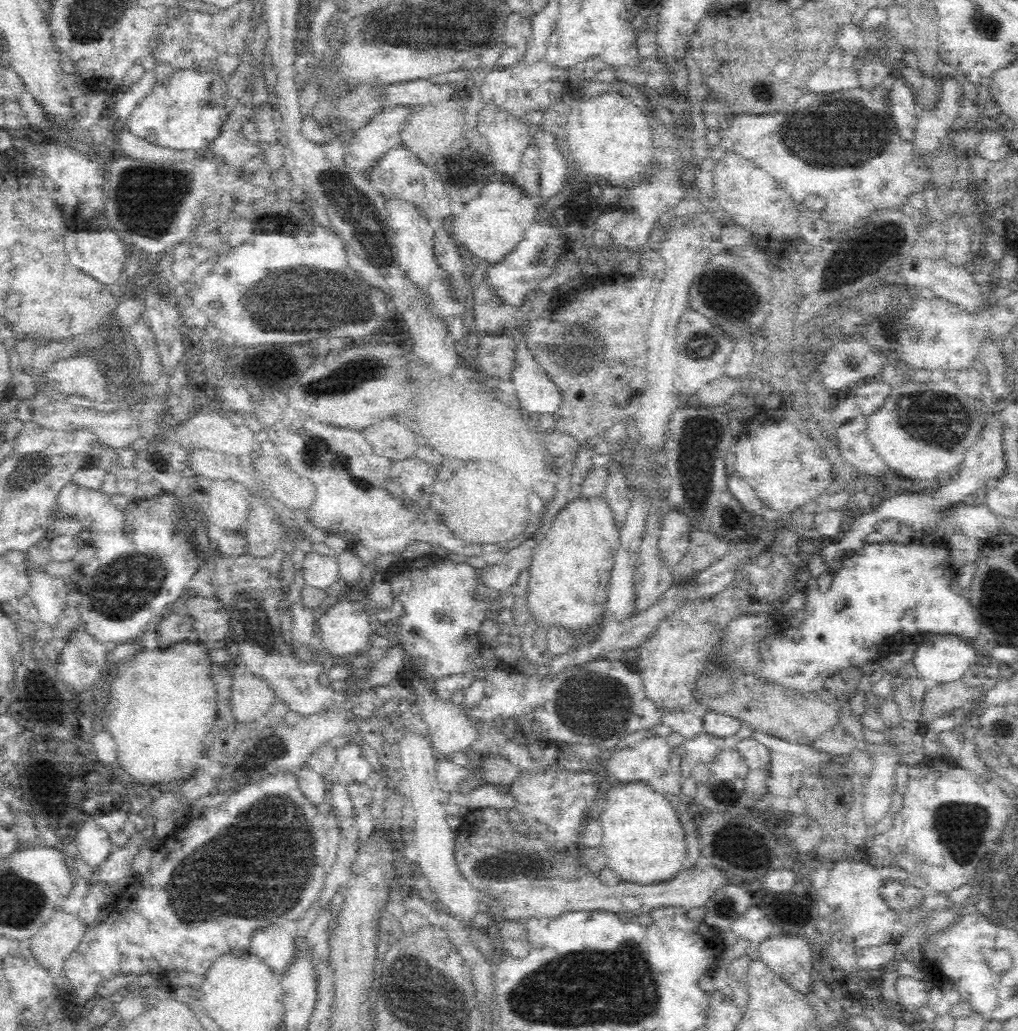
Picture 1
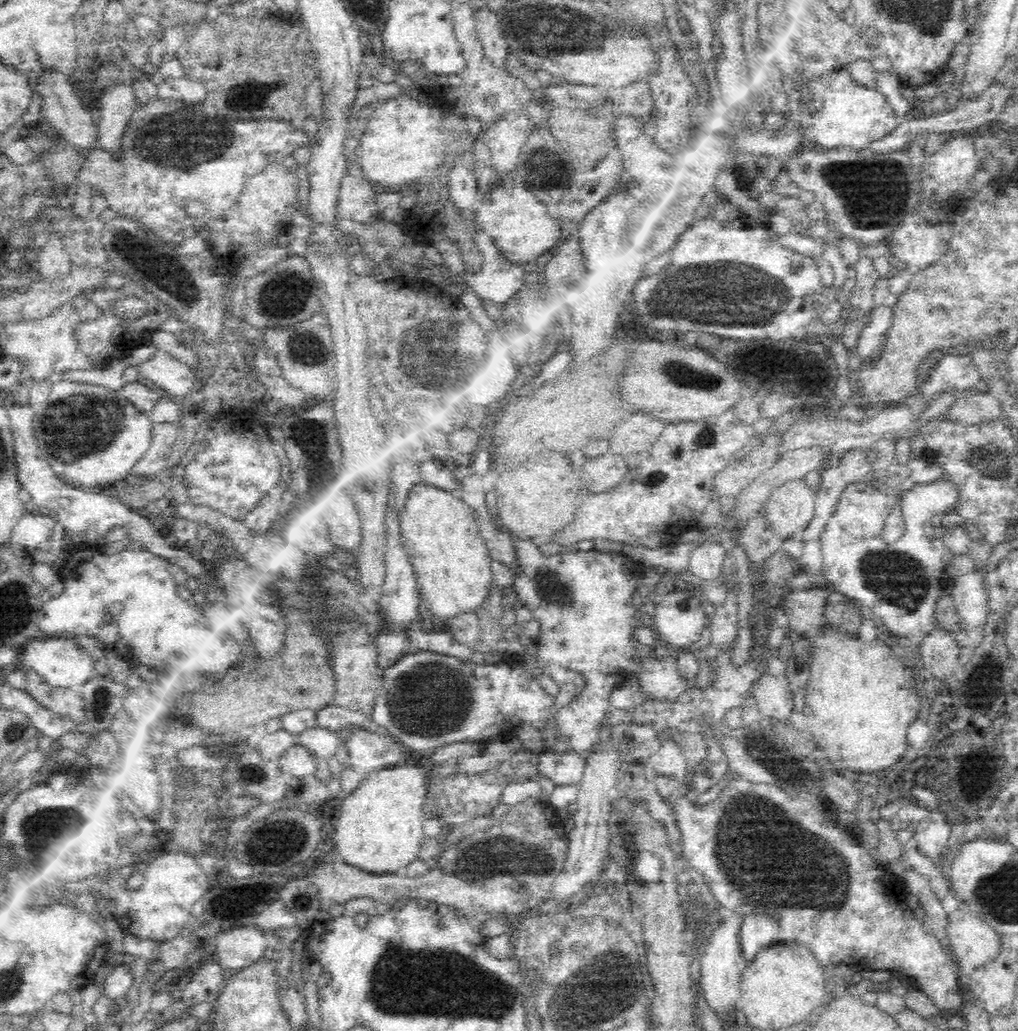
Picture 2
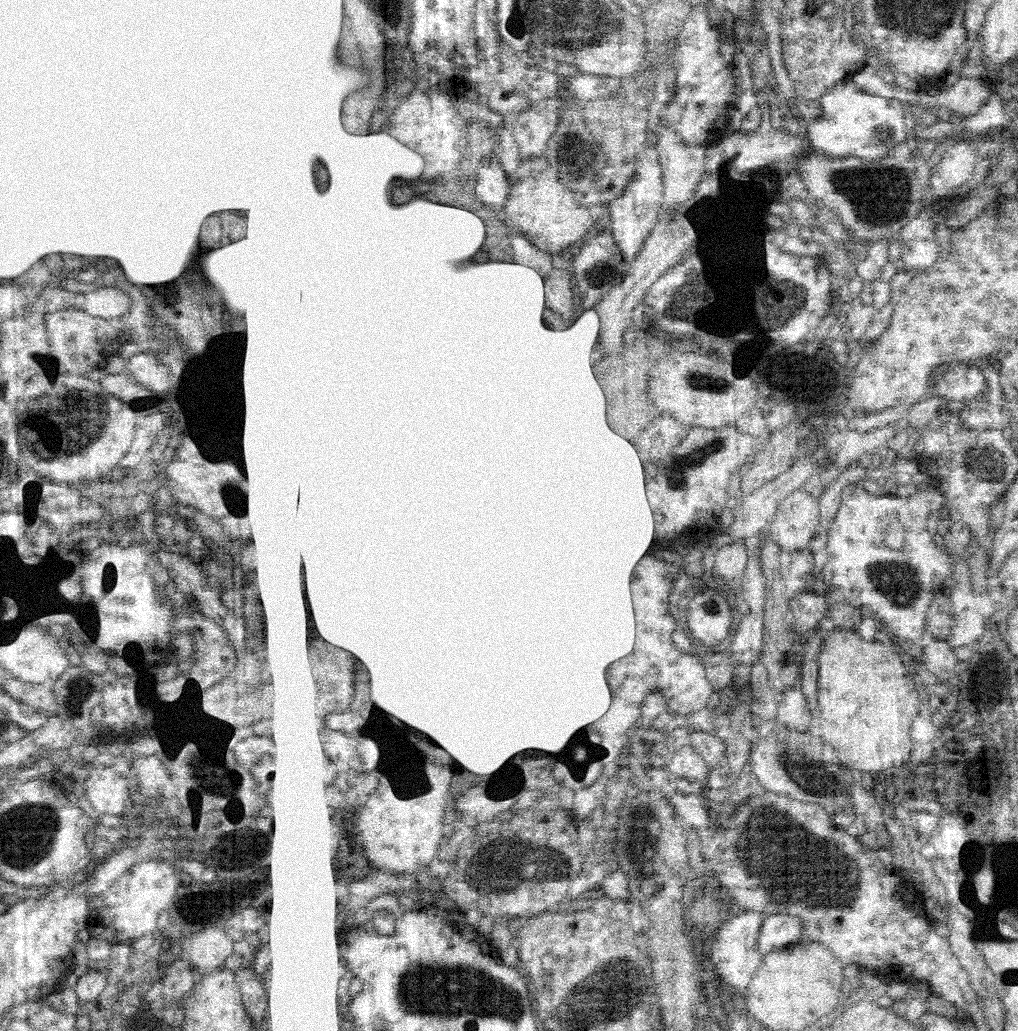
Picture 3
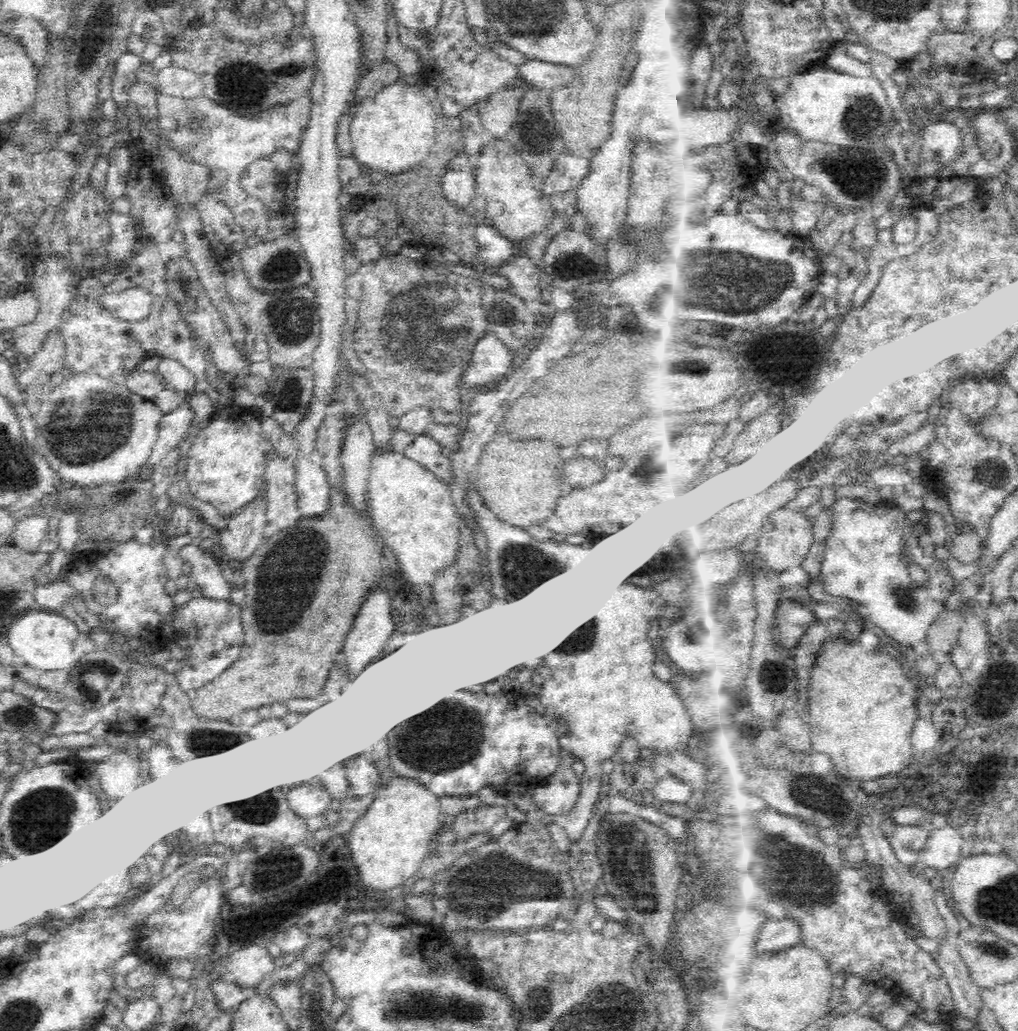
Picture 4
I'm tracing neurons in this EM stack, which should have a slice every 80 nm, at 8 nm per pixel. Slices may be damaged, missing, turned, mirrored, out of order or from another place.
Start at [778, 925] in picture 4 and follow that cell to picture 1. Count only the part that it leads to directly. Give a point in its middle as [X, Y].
[275, 946]

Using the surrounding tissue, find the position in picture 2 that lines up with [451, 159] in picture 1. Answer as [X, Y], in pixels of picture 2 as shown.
[561, 165]

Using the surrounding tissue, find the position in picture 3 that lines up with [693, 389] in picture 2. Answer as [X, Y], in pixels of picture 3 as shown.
[706, 394]

